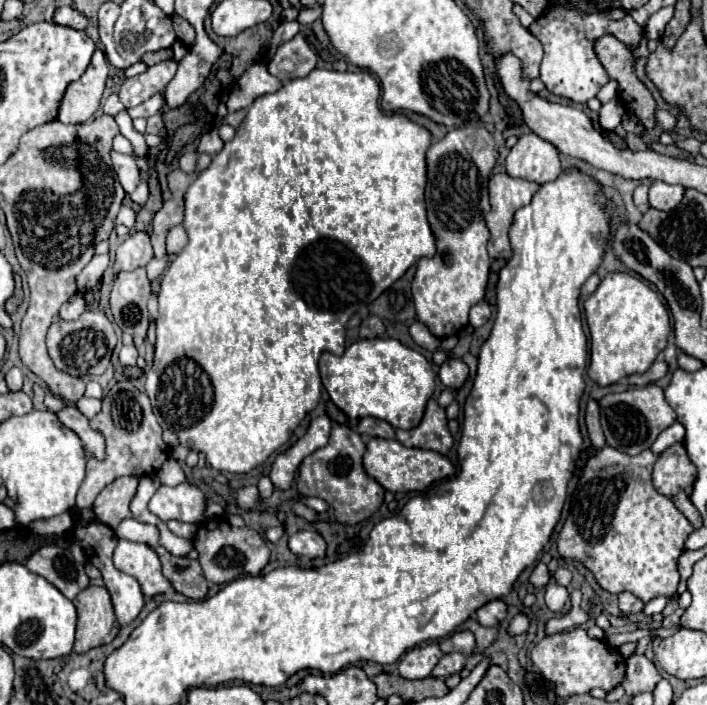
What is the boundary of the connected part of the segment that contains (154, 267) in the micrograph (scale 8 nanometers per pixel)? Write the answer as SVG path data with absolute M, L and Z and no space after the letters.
M164 256L164 258L160 258L160 260L156 260L156 258L152 258L148 264L146 264L146 272L148 272L148 280L150 282L154 282L162 272L164 272L164 268L166 268L166 264L168 264L168 256Z

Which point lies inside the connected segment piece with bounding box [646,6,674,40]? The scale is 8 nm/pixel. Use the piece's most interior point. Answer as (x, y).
(655, 27)

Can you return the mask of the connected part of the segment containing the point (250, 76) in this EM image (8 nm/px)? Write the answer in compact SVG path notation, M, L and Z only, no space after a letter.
M262 62L252 64L252 68L248 68L244 72L244 76L234 80L228 102L226 102L228 112L236 112L240 108L250 108L258 96L276 92L280 86L282 86L280 80L268 72L266 64L262 64Z

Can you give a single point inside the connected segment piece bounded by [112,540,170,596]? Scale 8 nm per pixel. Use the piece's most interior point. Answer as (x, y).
(139, 560)

